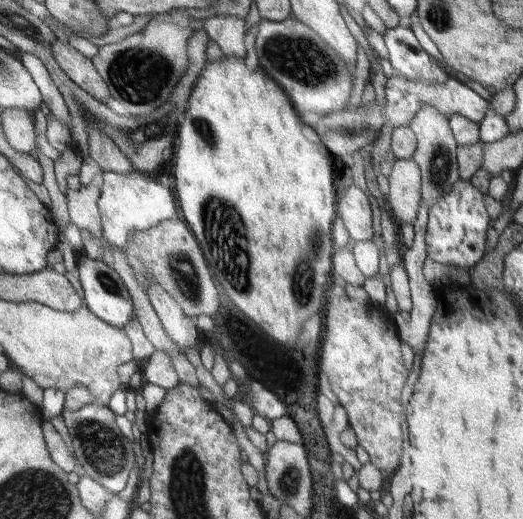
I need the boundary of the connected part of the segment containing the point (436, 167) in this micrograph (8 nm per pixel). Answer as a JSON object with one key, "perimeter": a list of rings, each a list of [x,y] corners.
{"perimeter":[[[424,104],[415,112],[408,127],[416,138],[416,150],[410,158],[421,169],[421,200],[428,204],[427,208],[431,208],[430,204],[437,198],[441,198],[441,195],[444,195],[458,179],[456,161],[456,146],[458,144],[449,128],[448,118],[428,104]]]}

